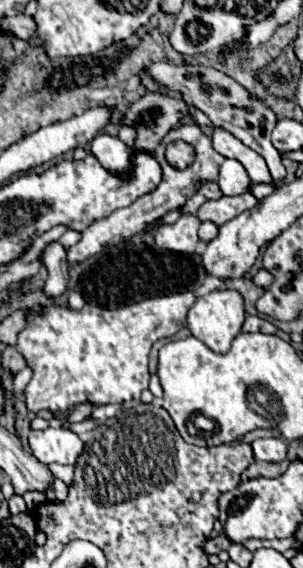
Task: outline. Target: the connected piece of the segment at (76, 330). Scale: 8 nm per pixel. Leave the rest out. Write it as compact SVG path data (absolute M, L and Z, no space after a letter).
M172 293L162 297L150 297L132 305L124 305L118 309L102 309L98 305L86 303L80 311L70 309L68 305L48 303L28 307L26 311L26 327L18 333L16 351L24 357L26 365L32 369L32 379L24 389L26 407L34 413L40 409L52 413L72 413L82 403L90 403L92 407L102 407L110 403L122 401L140 401L140 393L148 389L148 353L152 343L158 339L174 337L182 327L186 327L186 311L196 301L194 293Z

